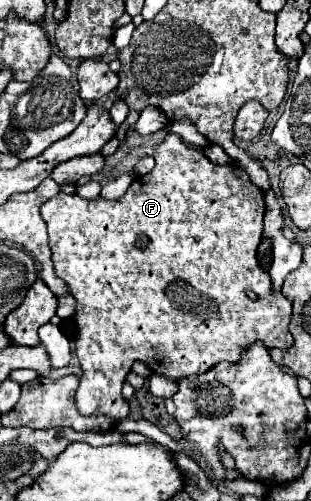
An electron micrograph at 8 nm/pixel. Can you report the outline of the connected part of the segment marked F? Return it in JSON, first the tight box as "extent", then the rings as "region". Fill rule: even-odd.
{"extent":[41,132,293,420],"region":[[[167,132],[165,140],[155,148],[155,168],[145,176],[137,176],[133,180],[133,184],[129,186],[129,190],[125,192],[125,196],[121,196],[119,200],[105,200],[105,198],[83,200],[77,194],[59,192],[57,196],[49,198],[41,206],[41,216],[43,216],[47,230],[49,230],[49,246],[51,246],[51,252],[53,252],[55,274],[69,284],[71,294],[77,300],[75,322],[77,322],[77,328],[79,328],[79,336],[77,336],[77,342],[75,342],[75,352],[77,352],[77,358],[81,362],[83,374],[79,378],[79,388],[77,388],[77,394],[75,394],[75,406],[83,416],[101,414],[101,416],[111,416],[113,420],[121,420],[121,418],[127,416],[129,404],[127,404],[127,400],[123,400],[121,388],[123,388],[125,376],[129,374],[135,360],[149,364],[153,373],[169,376],[171,380],[179,380],[183,376],[207,372],[211,366],[215,366],[221,360],[237,362],[241,350],[247,348],[251,342],[257,342],[257,340],[263,340],[267,348],[275,346],[275,348],[283,348],[283,350],[293,344],[293,336],[287,328],[289,320],[291,320],[291,302],[281,292],[271,292],[269,274],[263,268],[259,268],[259,262],[257,262],[257,246],[261,242],[261,232],[263,232],[263,214],[265,214],[265,194],[263,194],[261,188],[257,188],[249,180],[249,176],[243,168],[237,168],[235,164],[227,164],[227,166],[213,164],[203,154],[203,150],[185,144],[175,132]],[[137,234],[149,236],[147,248],[135,246]],[[247,290],[257,292],[259,298],[251,300],[247,296]]]}

